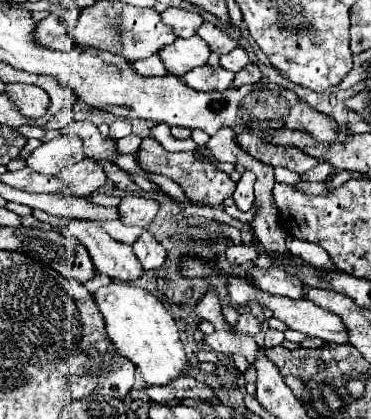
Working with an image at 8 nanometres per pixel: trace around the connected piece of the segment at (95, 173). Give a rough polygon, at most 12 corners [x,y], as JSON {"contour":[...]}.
{"contour":[[93,159],[59,173],[63,197],[89,197],[107,181]]}

